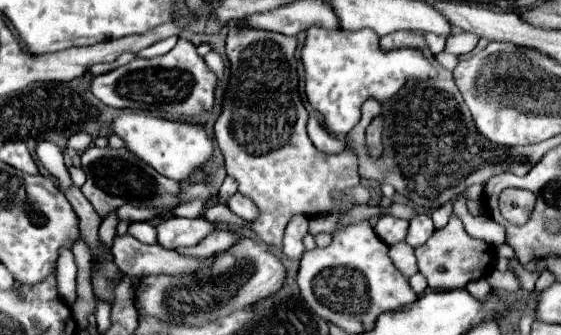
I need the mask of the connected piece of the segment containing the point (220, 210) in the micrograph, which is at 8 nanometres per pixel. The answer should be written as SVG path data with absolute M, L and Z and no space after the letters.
M220 203L208 207L208 209L204 211L204 217L206 217L208 221L214 221L214 223L228 223L228 225L236 225L236 227L246 225L244 219L236 217L226 205L220 205Z

